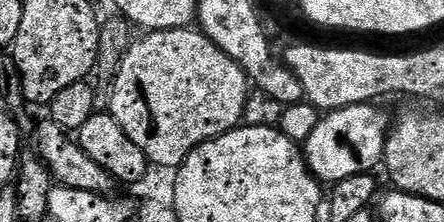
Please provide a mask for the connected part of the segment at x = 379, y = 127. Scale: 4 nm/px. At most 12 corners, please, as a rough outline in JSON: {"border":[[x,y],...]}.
{"border":[[377,104],[328,111],[303,143],[332,184],[382,165],[391,118]]}

